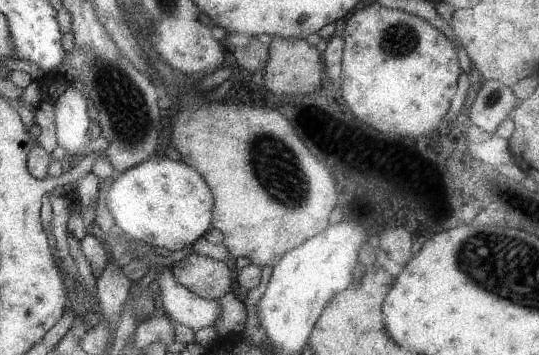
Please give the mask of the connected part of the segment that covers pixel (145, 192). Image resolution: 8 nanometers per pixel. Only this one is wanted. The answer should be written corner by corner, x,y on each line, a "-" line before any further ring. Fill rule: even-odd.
153,156
125,169
105,193
105,206
114,220
114,230
150,247
181,250
211,227
213,198
201,174
181,160

